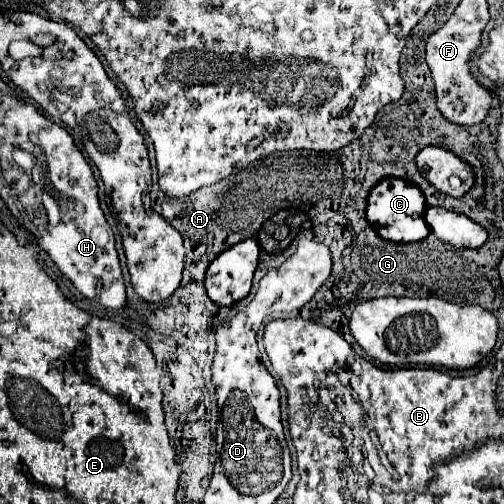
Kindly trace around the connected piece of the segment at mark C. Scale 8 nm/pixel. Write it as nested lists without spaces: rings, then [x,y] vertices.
[[[385,178],[375,186],[367,200],[367,220],[377,230],[377,234],[391,242],[419,242],[429,236],[427,222],[423,220],[425,212],[423,192],[413,182],[401,178]]]

